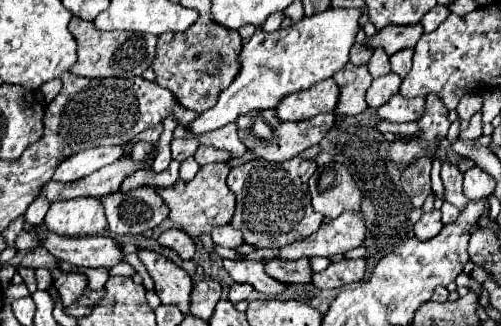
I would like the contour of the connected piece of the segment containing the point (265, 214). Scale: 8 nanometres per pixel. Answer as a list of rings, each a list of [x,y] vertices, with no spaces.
[[[299,156],[287,162],[267,162],[255,158],[233,168],[227,178],[229,188],[237,194],[237,208],[231,226],[241,230],[243,240],[257,248],[283,248],[315,234],[323,222],[323,216],[311,208],[307,188],[307,180],[315,168],[315,162],[307,162]]]

